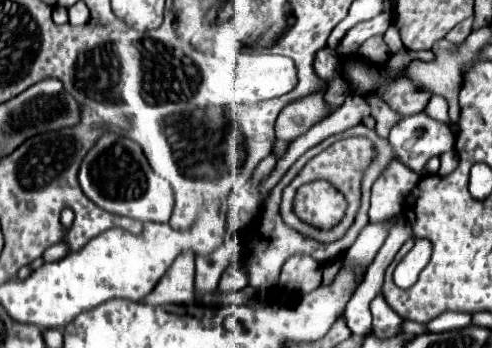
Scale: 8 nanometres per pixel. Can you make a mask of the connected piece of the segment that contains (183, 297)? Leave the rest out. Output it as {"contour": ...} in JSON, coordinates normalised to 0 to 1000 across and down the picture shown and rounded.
{"contour":[[[372,730],[323,805],[295,874],[388,874],[394,868],[396,736]]]}

